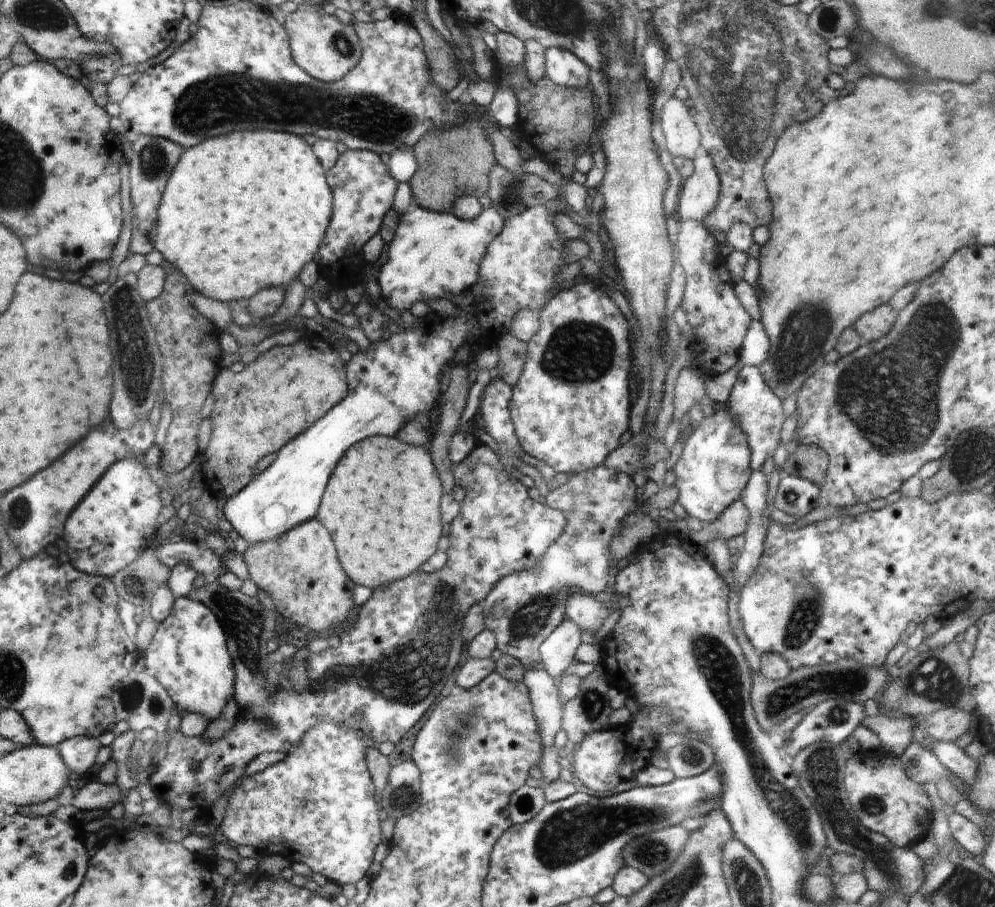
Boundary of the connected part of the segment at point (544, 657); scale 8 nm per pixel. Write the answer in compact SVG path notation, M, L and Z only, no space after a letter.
M565 620L542 642L539 648L542 669L554 680L560 679L575 659L581 644L582 631L570 620Z

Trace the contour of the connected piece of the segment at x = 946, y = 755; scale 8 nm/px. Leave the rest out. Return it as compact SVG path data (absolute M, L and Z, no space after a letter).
M928 741L927 745L940 764L948 768L952 774L956 774L967 788L970 788L970 784L974 784L979 761L970 758L965 750L954 742Z

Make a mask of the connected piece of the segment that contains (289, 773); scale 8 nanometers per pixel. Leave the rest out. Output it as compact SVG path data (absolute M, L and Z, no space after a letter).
M322 720L304 734L304 737L297 746L298 747L293 747L290 751L286 752L286 758L280 760L276 766L270 766L270 768L266 768L263 772L258 772L258 774L254 774L254 776L241 779L240 786L236 786L234 792L228 796L226 814L224 814L224 820L222 820L222 824L220 824L218 828L218 838L228 842L236 848L239 845L253 846L261 856L278 855L289 860L292 864L294 864L294 862L306 864L311 871L325 876L328 881L340 886L344 884L355 884L367 876L367 871L374 862L375 849L378 847L378 844L381 844L380 824L384 816L380 809L380 805L374 800L375 787L368 773L366 761L366 752L371 747L377 745L372 737L360 730L348 727L338 721Z

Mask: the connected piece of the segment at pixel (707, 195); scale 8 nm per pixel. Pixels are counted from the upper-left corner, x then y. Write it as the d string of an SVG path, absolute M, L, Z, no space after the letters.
M704 151L693 161L693 174L684 180L684 188L680 194L680 202L678 202L678 214L680 219L693 219L703 224L703 219L710 215L712 209L715 208L719 198L721 183L718 172L715 170L712 158Z

